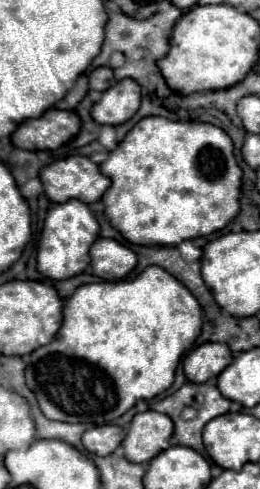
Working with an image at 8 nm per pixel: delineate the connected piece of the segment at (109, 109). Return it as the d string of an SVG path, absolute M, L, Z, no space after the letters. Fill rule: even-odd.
M122 79L102 93L102 99L92 107L92 119L100 125L122 125L126 123L140 107L140 85L134 79Z

